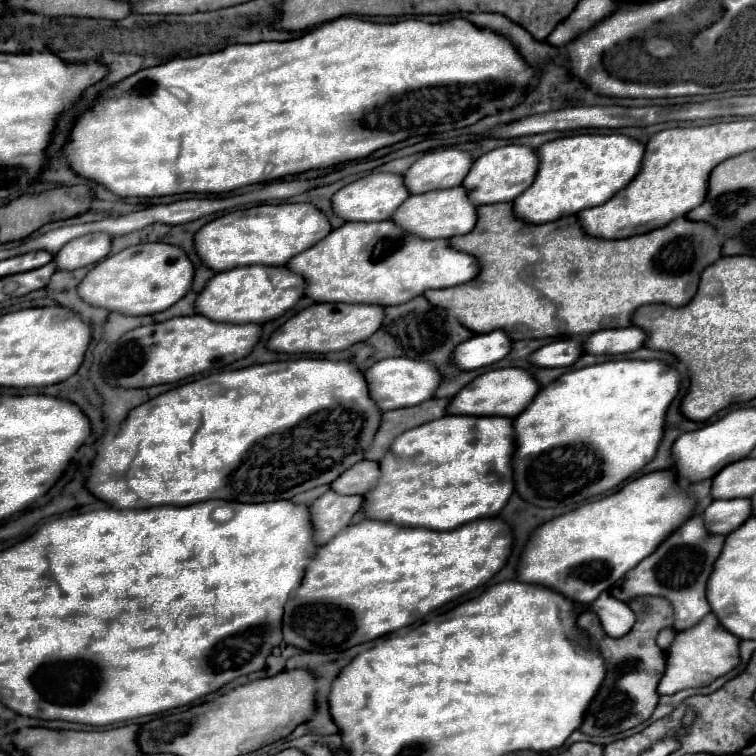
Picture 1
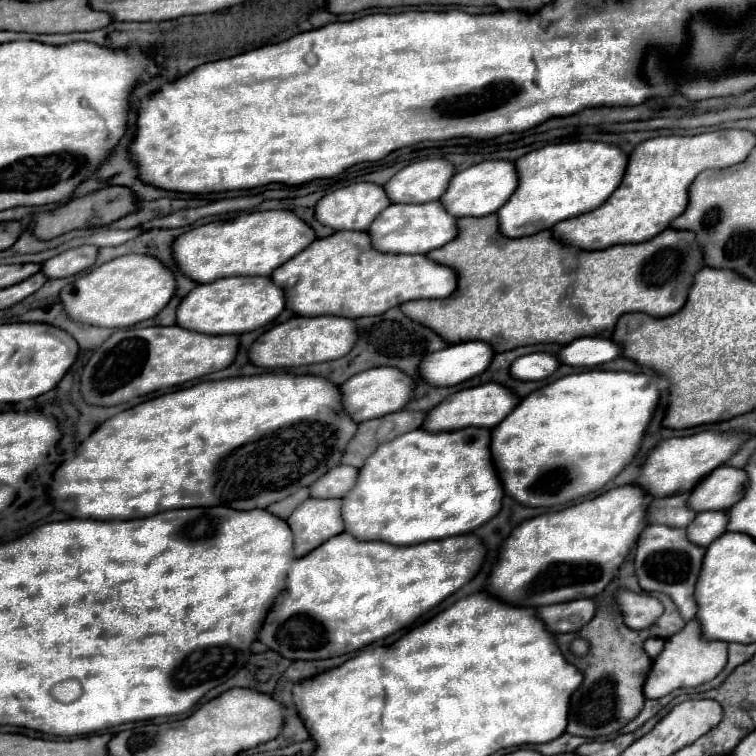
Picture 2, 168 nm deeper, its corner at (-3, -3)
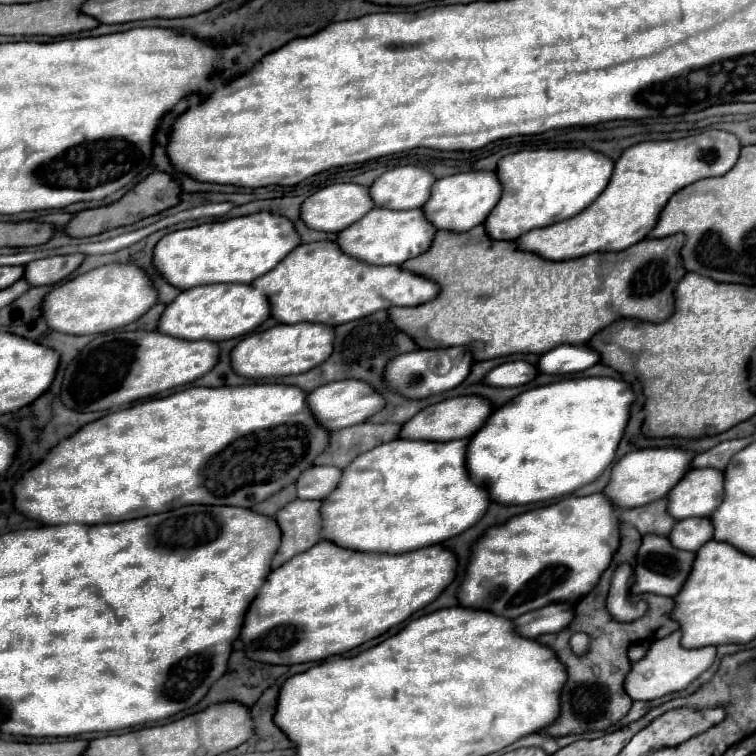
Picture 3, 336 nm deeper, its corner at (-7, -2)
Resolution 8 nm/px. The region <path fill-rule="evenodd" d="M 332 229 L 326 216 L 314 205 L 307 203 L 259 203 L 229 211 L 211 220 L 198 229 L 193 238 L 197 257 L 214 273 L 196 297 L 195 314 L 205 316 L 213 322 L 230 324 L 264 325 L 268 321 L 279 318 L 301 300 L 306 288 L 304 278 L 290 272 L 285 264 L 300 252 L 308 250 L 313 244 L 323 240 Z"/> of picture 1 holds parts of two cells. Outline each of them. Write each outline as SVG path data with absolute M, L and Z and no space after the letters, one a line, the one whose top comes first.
M259 203L229 211L194 234L194 249L200 262L213 273L227 272L241 266L285 266L291 258L330 234L326 216L307 203Z
M241 266L227 272L214 273L198 293L195 314L213 322L264 325L291 310L304 296L304 278L285 266Z

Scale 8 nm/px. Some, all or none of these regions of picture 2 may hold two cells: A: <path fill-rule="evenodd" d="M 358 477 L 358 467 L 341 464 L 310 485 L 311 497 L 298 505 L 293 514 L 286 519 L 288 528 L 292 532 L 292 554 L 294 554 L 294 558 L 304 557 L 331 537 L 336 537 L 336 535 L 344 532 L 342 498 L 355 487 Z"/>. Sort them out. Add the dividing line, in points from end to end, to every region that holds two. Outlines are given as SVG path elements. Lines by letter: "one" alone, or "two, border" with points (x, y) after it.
A: two, border (311, 497), (326, 498), (341, 498)

